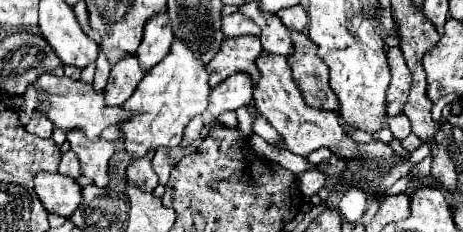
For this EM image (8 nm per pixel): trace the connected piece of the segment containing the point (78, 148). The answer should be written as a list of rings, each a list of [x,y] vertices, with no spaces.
[[[71,130],[67,134],[67,140],[71,142],[71,150],[77,154],[81,162],[83,176],[91,178],[95,186],[105,188],[107,186],[107,162],[115,152],[115,142],[111,140],[87,140],[85,134],[79,130]]]

